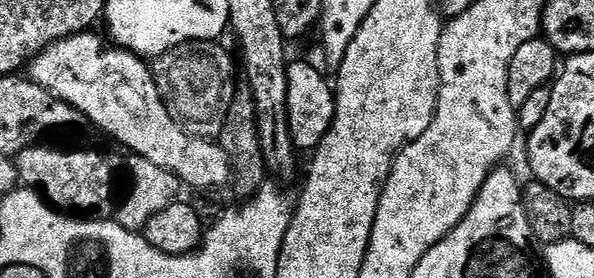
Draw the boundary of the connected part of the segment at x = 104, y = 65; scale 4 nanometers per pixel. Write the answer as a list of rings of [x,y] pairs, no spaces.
[[[95,31],[79,32],[76,36],[67,36],[44,48],[30,61],[30,78],[38,86],[50,90],[59,100],[64,100],[80,112],[85,121],[97,124],[108,136],[113,136],[120,144],[125,144],[129,153],[150,158],[154,166],[170,170],[180,179],[181,185],[192,188],[220,188],[230,180],[228,155],[219,143],[208,138],[201,138],[185,130],[175,116],[169,112],[160,97],[151,67],[141,57],[124,48],[109,46],[103,35],[95,36]]]

